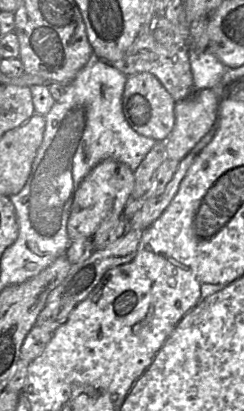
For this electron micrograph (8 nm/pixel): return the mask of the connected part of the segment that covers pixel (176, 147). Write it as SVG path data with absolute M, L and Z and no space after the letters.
M212 89L196 90L190 97L175 104L175 125L165 140L166 158L182 160L210 131L218 118L219 98Z

